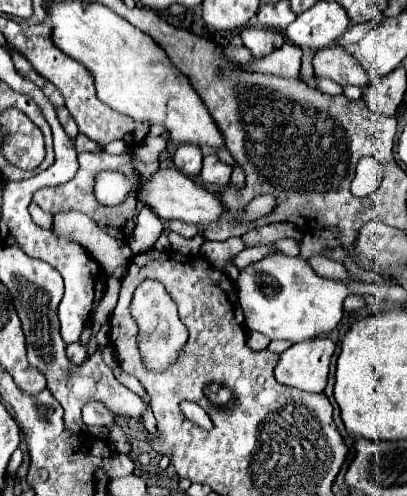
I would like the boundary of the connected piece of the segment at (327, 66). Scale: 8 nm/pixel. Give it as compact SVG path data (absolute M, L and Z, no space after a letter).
M342 46L316 50L312 58L312 66L316 76L330 78L342 86L354 84L354 86L366 88L370 80L370 76L366 76L366 70L358 64L358 60L350 56Z

